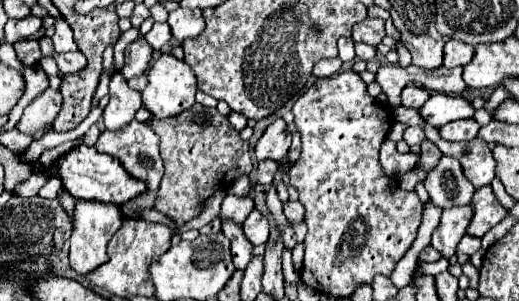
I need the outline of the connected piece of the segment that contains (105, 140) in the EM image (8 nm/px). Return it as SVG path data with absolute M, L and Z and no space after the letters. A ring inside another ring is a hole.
M132 120L130 124L122 126L120 130L114 130L114 132L112 130L104 130L100 134L100 138L98 138L98 142L96 142L94 148L98 152L104 152L104 154L112 156L112 158L118 158L132 178L146 182L147 191L143 195L120 206L122 214L126 218L136 218L142 210L146 210L146 208L152 210L157 198L158 188L160 188L160 180L164 176L164 164L162 164L162 158L160 158L158 136L146 124L142 124L138 120Z

